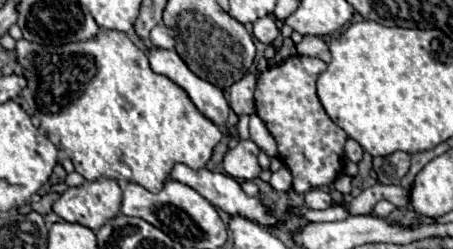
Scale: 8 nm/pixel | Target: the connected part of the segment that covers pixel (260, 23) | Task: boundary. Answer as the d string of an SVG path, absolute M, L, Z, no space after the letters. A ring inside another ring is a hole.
M264 16L264 18L258 18L254 22L254 30L252 30L252 36L264 44L272 44L274 38L278 36L278 26L276 26L276 20L272 16Z

